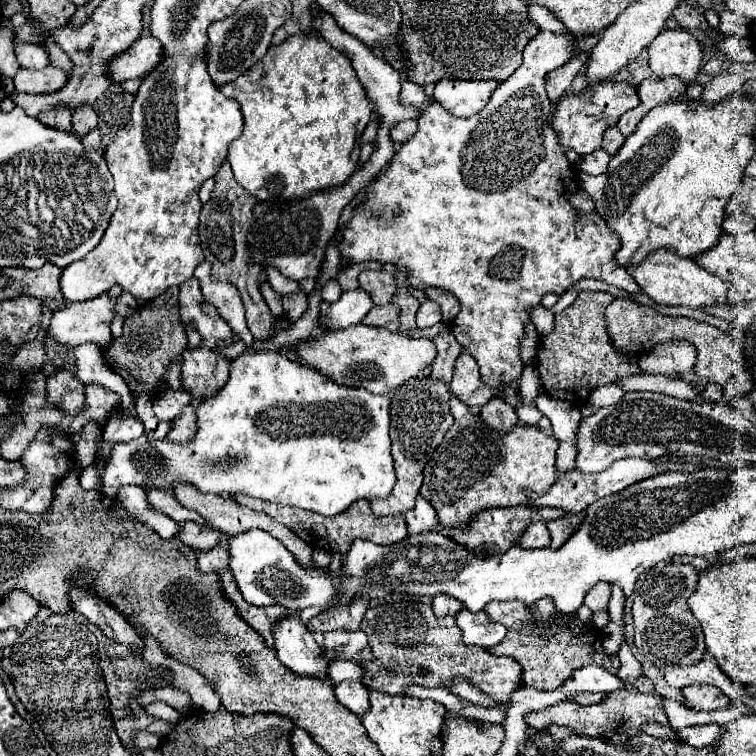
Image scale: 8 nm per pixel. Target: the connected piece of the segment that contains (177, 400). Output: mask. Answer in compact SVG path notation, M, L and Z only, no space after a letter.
M175 390L165 394L163 398L157 398L153 402L153 410L161 422L169 422L173 414L181 412L181 406L187 406L189 402L191 402L191 396L185 390Z

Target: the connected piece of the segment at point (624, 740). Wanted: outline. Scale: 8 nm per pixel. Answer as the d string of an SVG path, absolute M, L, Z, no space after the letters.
M615 690L609 692L609 696L593 706L579 706L575 702L559 702L555 706L547 706L543 710L533 710L525 716L525 722L535 728L537 732L547 730L549 726L567 726L573 730L577 736L587 736L587 738L601 738L609 742L617 742L617 746L631 746L631 740L643 732L643 724L647 722L657 722L665 728L669 726L669 720L665 718L661 710L661 698L657 694L639 694L639 692L629 692L629 690Z

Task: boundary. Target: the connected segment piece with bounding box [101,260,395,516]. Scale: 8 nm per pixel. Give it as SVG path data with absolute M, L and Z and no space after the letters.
M203 260L195 268L205 300L233 326L233 332L245 342L245 352L231 362L227 384L197 408L197 432L193 440L179 444L167 438L151 440L147 434L129 440L113 442L111 454L103 472L101 492L115 498L119 488L135 484L141 488L157 488L173 494L177 484L191 484L203 494L245 494L251 498L269 500L281 506L297 506L317 512L321 516L337 516L357 500L387 498L395 486L395 468L391 456L391 398L373 394L365 388L339 386L333 380L309 370L307 366L289 360L271 350L255 350L253 334L245 322L245 308L237 286L231 282L213 282L209 278L211 266Z

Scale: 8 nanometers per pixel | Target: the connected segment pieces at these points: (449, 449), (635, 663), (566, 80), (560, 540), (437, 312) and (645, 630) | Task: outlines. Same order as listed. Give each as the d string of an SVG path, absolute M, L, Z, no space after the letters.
M451 392L449 406L451 406L455 424L445 434L443 442L437 446L431 460L427 462L425 480L419 490L419 494L425 500L429 500L431 506L437 510L441 526L465 530L469 526L469 522L475 518L475 514L495 508L495 506L515 506L515 504L529 506L525 490L535 492L535 494L545 494L553 486L553 482L557 478L557 470L553 466L557 440L553 436L547 436L533 426L515 426L509 434L497 434L477 414L473 414L469 406L465 406L461 400L457 400L453 392Z
M627 642L621 644L621 648L619 648L617 654L619 654L619 660L621 660L621 670L617 672L617 676L619 676L623 682L633 682L635 678L639 678L639 676L643 674L641 664L639 664L639 660L633 656L631 646L629 646Z
M577 50L577 54L565 62L563 66L551 70L547 76L545 76L545 88L547 88L547 96L555 102L567 88L569 84L573 82L575 74L579 72L579 68L587 62L587 52L583 50Z
M579 512L579 514L567 514L565 518L547 522L547 528L551 532L551 544L549 544L549 548L557 550L559 546L563 546L577 532L577 528L581 526L583 518L585 518L585 514Z
M425 300L417 312L417 328L427 328L441 322L441 308L433 300Z
M667 564L663 568L649 568L645 570L645 580L635 594L633 600L633 624L635 624L635 648L655 666L667 664L695 664L705 654L705 634L697 618L687 608L687 598L695 592L697 586L697 570L685 564Z

